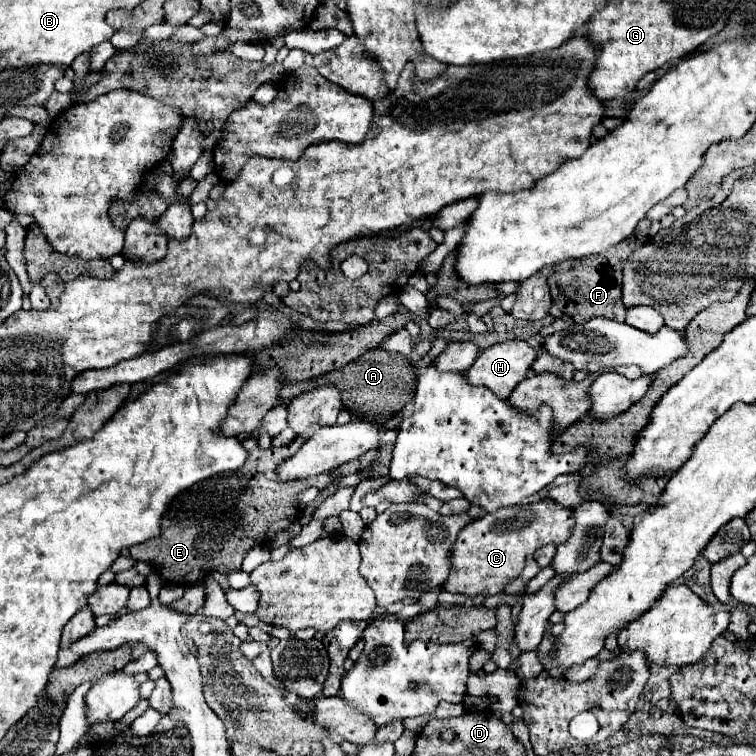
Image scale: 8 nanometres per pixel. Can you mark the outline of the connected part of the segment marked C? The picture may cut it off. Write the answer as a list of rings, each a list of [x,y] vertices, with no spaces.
[[[539,499],[527,505],[505,507],[495,513],[487,513],[461,531],[453,545],[453,573],[443,583],[445,591],[475,595],[497,595],[505,589],[509,579],[515,579],[523,567],[527,555],[533,555],[543,545],[561,545],[571,537],[575,527],[575,515],[571,507],[563,507],[553,499]]]

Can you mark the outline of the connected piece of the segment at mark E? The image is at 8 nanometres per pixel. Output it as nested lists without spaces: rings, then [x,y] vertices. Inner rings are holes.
[[[299,435],[285,447],[261,449],[257,441],[245,439],[249,449],[249,459],[243,467],[231,473],[221,473],[197,483],[193,489],[181,493],[177,501],[171,503],[167,517],[163,519],[163,531],[145,543],[133,545],[123,555],[137,561],[151,563],[163,579],[177,585],[201,583],[211,571],[223,575],[241,569],[241,561],[253,547],[267,547],[267,543],[279,533],[289,529],[297,521],[297,507],[293,499],[309,487],[325,489],[333,483],[339,473],[323,473],[319,477],[281,481],[277,475],[279,465],[295,455],[299,447],[309,439],[309,435]]]

